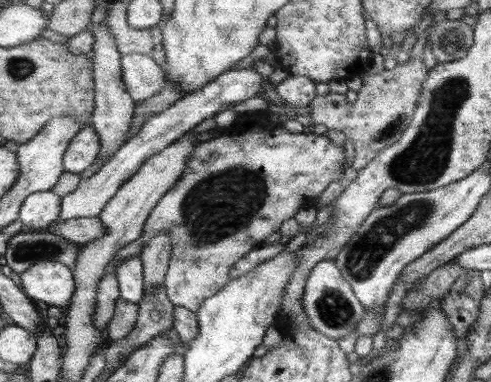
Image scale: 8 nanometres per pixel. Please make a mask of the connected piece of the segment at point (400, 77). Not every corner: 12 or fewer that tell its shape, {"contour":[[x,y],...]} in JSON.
{"contour":[[411,56],[366,73],[357,99],[336,86],[312,124],[352,141],[359,172],[413,118],[429,70]]}

